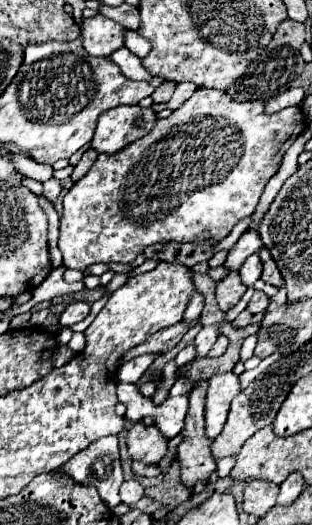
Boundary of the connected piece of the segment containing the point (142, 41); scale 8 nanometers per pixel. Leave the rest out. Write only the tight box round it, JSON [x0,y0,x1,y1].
[125,32,151,58]

